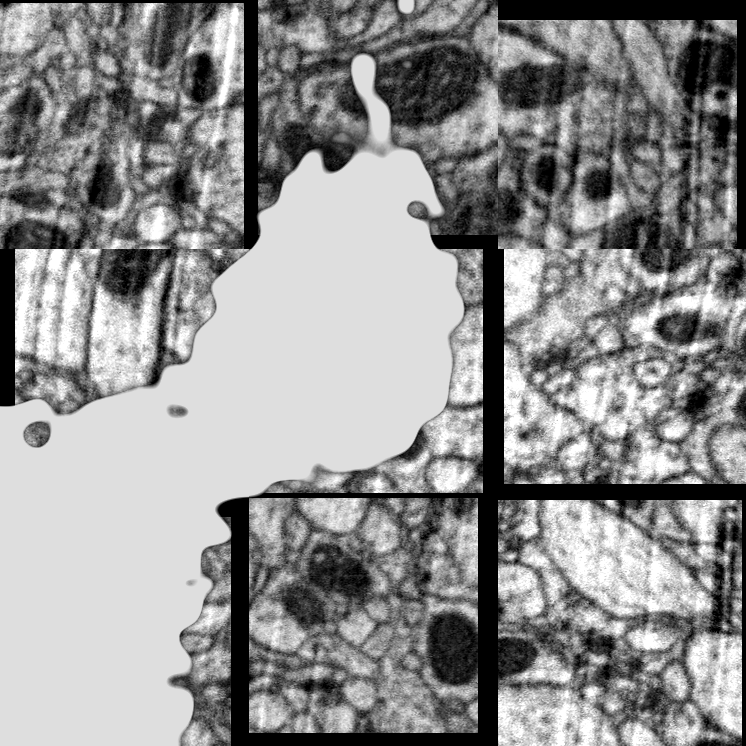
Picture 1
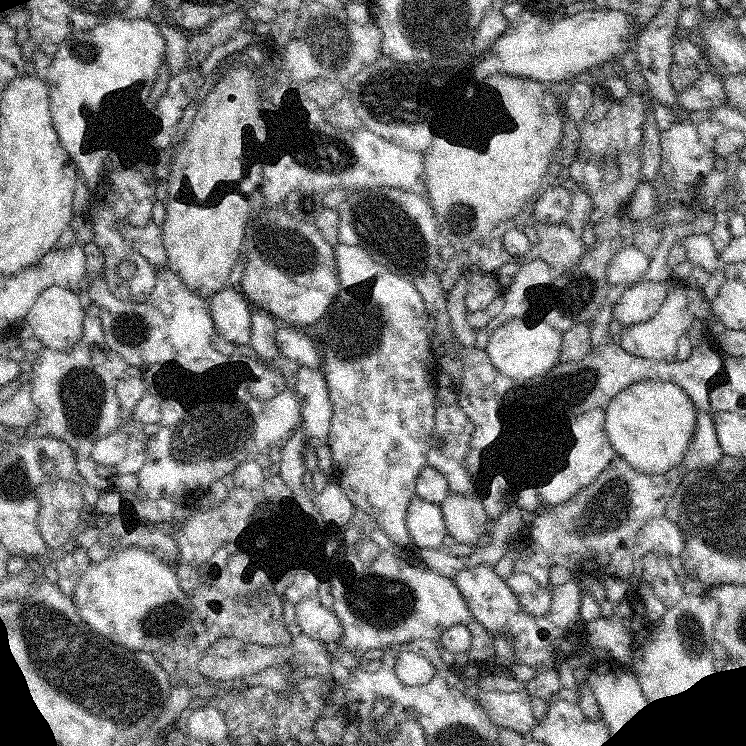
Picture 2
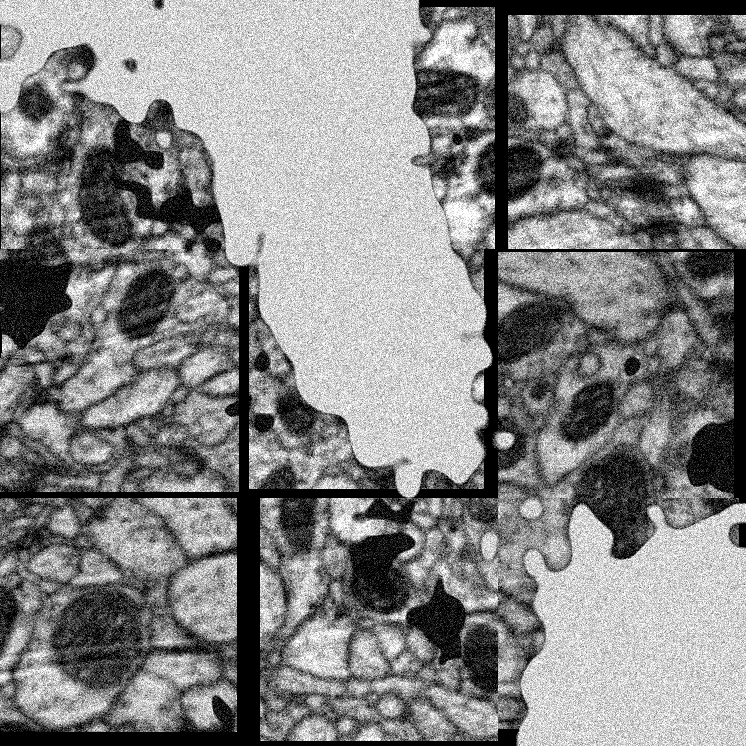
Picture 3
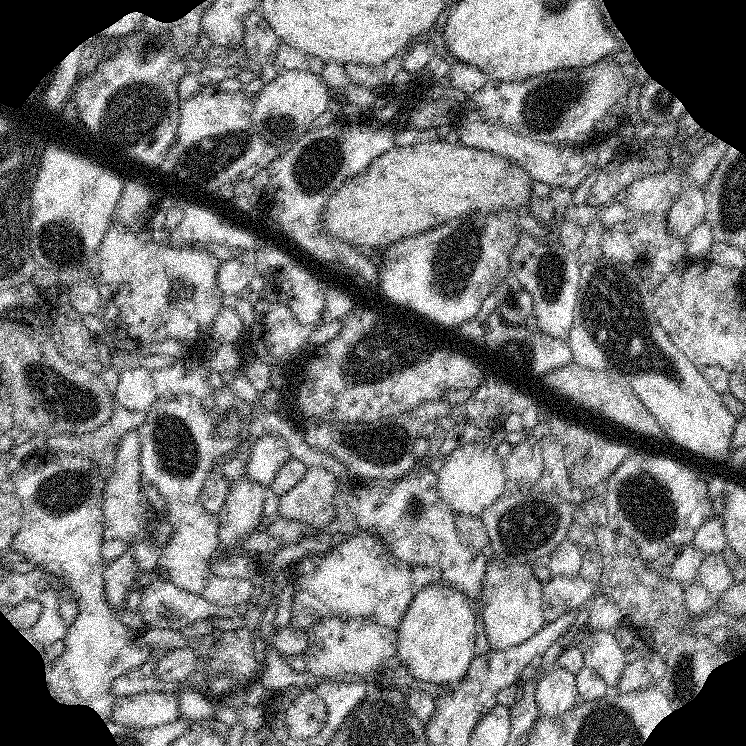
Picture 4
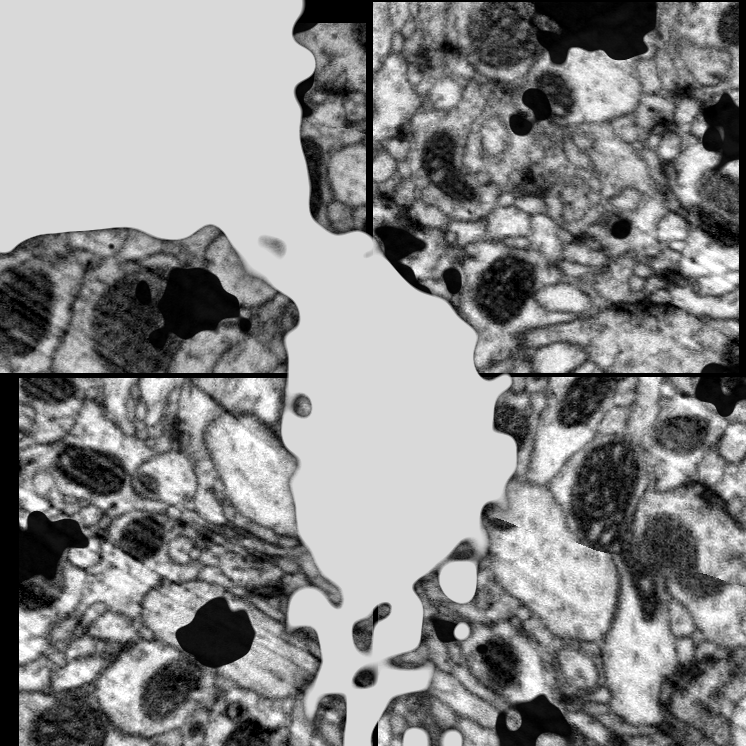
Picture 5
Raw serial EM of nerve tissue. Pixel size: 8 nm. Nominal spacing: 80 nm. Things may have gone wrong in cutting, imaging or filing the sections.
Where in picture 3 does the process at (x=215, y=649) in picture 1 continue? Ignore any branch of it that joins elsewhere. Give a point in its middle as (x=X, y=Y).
(x=212, y=419)

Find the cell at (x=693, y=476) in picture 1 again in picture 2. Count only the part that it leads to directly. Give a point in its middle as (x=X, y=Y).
(x=233, y=320)

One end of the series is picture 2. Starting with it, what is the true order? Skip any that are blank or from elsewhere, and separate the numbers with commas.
2, 5, 3, 4, 1

